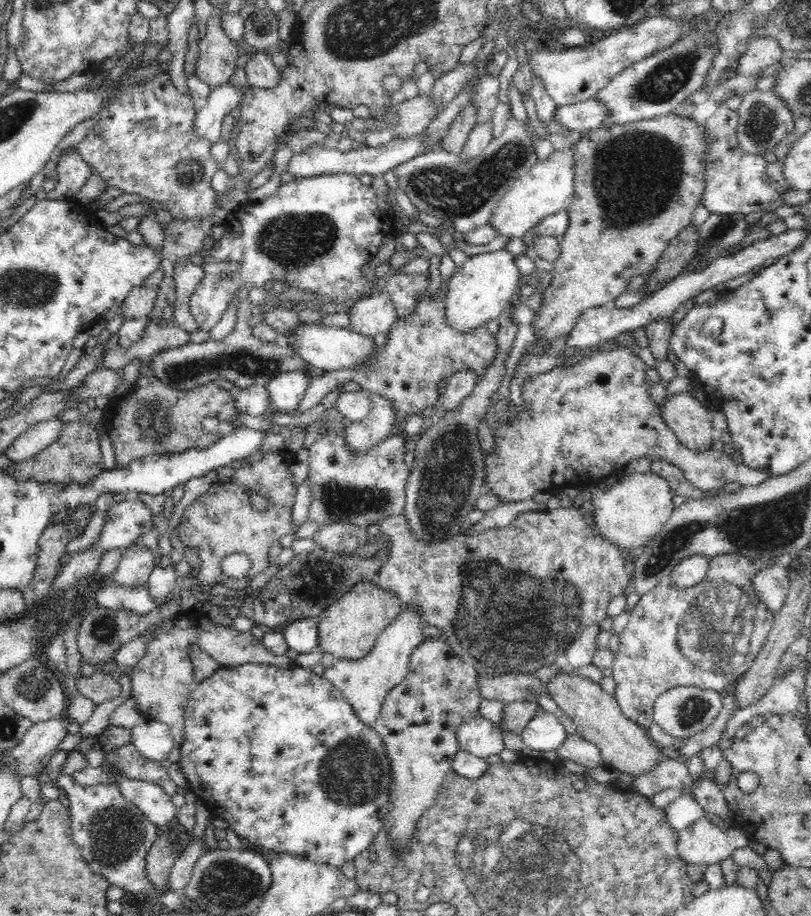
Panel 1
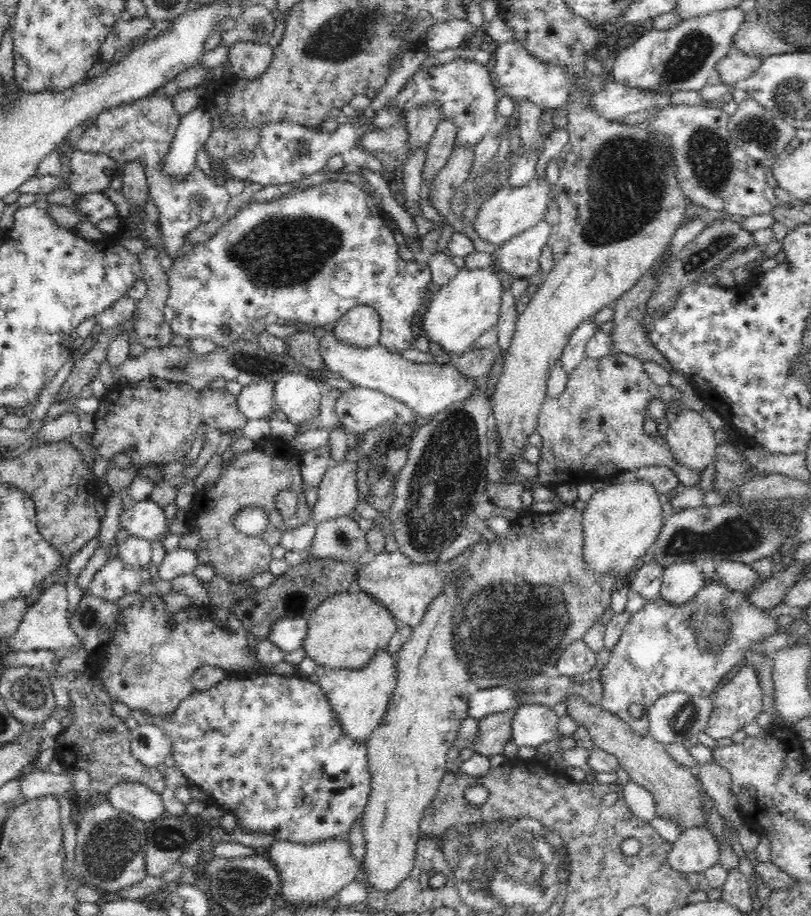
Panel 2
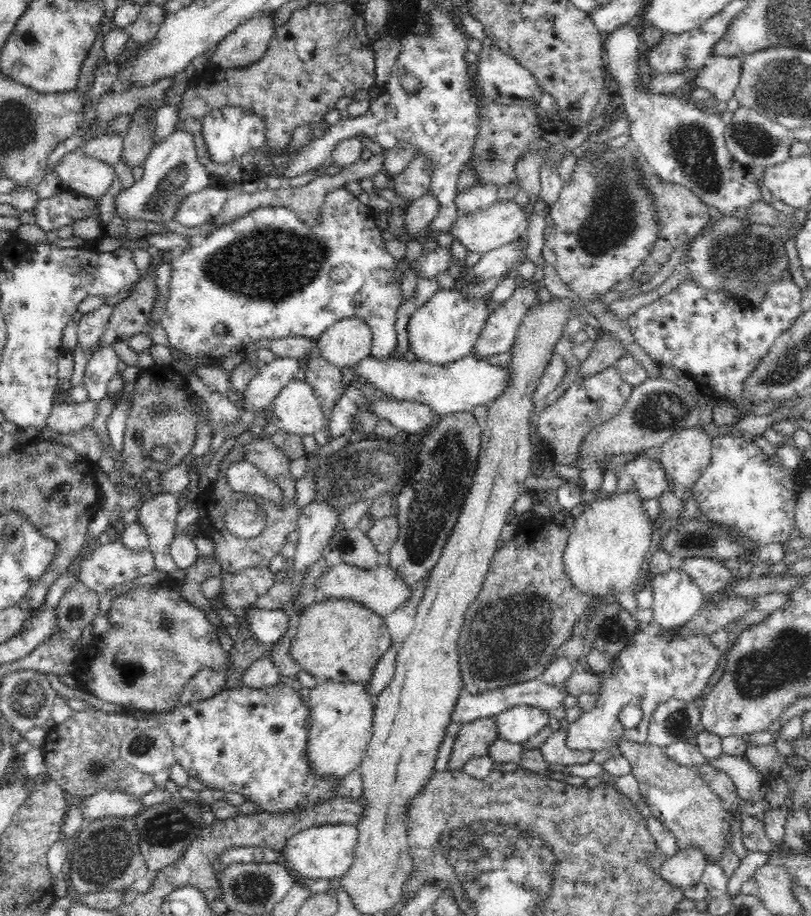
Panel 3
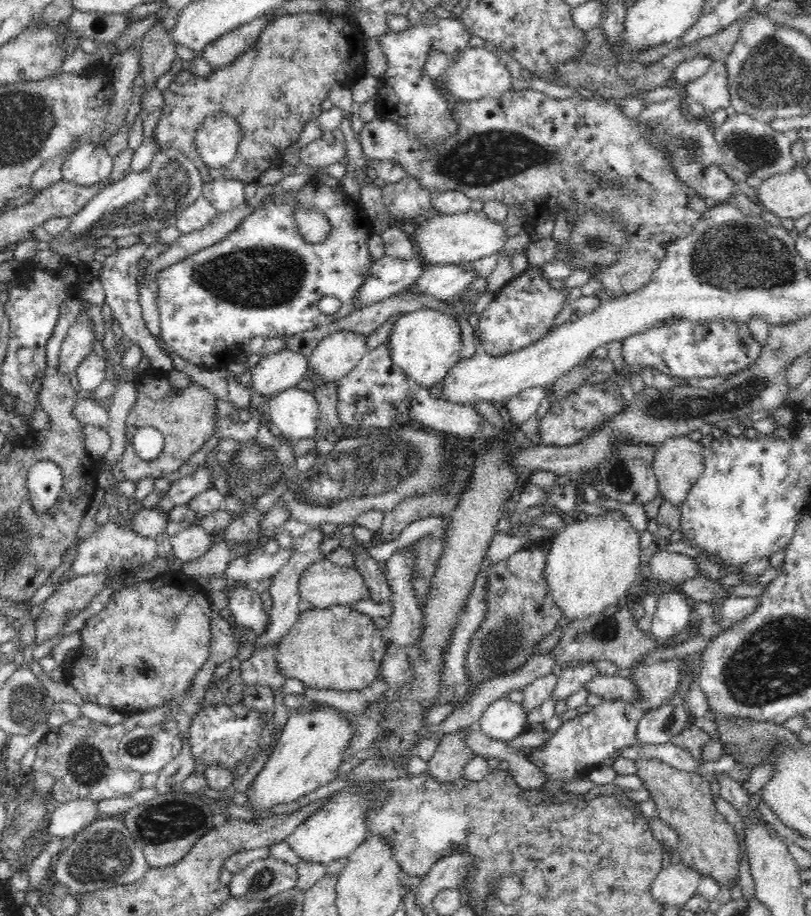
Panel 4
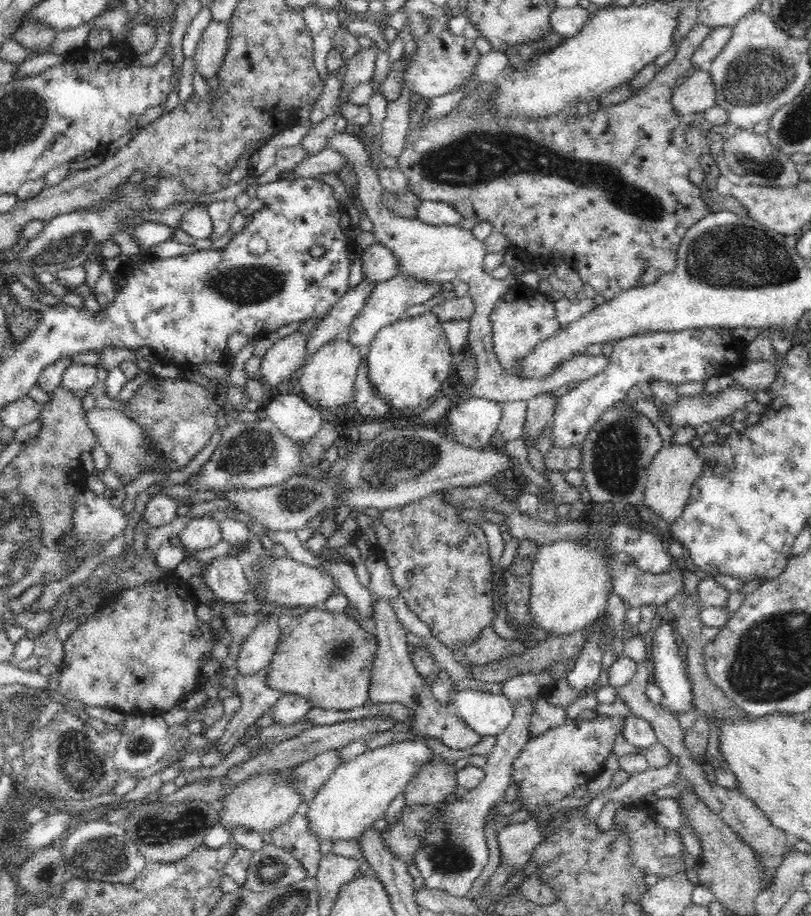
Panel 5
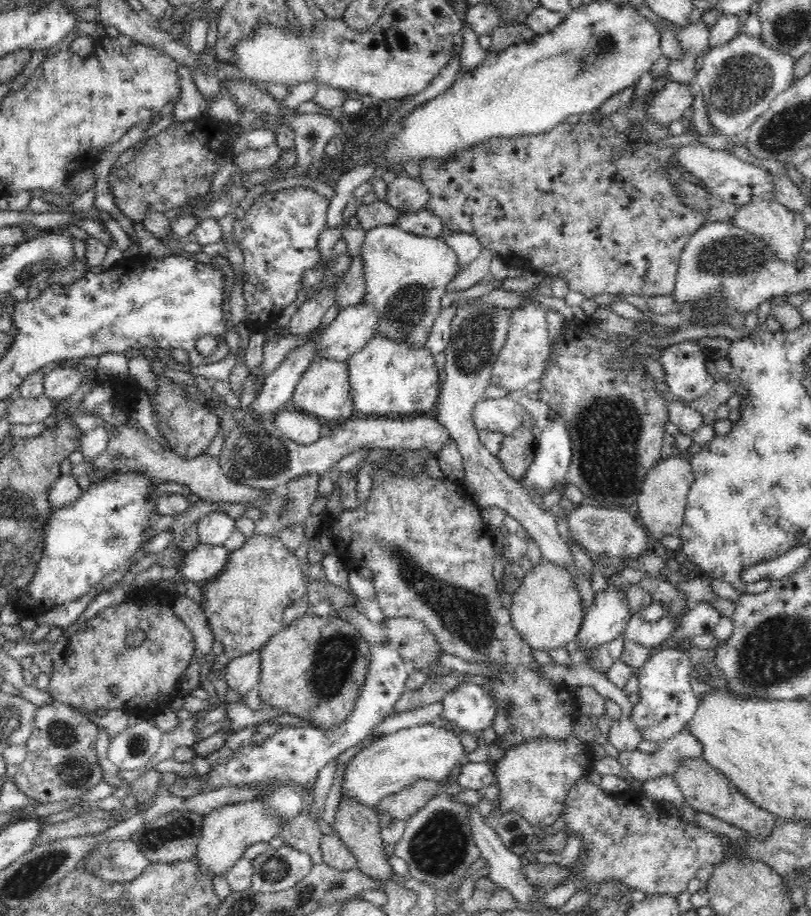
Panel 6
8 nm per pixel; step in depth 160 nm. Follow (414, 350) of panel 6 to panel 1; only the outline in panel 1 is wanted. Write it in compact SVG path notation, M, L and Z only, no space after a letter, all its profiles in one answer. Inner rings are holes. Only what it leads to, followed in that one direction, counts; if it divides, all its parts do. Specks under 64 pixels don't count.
M506 248L468 257L446 285L446 321L450 327L458 332L470 332L484 327L491 320L501 318L512 296L524 282L520 281L514 259L516 257L507 252Z

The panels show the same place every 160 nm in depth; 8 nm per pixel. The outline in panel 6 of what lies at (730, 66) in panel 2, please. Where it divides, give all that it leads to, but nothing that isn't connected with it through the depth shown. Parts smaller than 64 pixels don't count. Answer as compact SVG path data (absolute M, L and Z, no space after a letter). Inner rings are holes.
M668 81L663 89L660 89L650 100L645 108L647 117L656 124L669 124L674 120L682 118L683 112L692 106L694 93L690 85L680 84L679 82Z

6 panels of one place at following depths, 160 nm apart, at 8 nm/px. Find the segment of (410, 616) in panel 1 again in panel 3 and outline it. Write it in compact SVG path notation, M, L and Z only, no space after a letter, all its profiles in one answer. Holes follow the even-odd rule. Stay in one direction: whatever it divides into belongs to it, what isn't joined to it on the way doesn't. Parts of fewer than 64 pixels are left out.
M318 679L308 701L310 730L308 730L305 758L313 774L323 778L344 778L358 768L372 738L376 707L368 693L368 683L342 683Z

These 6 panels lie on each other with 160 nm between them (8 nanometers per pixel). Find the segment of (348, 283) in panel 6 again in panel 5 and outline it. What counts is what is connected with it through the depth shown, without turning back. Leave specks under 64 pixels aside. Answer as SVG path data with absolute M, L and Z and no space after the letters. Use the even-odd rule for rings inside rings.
M372 244L364 250L360 260L362 261L363 278L371 284L378 284L397 276L400 261L390 249L380 245Z

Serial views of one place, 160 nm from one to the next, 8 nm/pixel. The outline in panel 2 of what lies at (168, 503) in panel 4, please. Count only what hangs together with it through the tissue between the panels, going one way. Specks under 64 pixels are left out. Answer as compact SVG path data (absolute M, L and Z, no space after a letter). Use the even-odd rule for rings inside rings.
M148 498L136 501L130 508L124 508L119 525L130 536L162 542L169 533L170 515L171 511Z

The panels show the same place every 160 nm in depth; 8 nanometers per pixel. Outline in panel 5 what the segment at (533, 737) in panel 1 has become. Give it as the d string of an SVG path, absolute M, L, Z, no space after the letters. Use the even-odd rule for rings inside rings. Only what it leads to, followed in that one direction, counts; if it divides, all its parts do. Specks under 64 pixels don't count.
M460 690L452 694L452 708L456 717L481 737L495 738L502 734L514 718L514 704L506 696L482 692L482 690Z

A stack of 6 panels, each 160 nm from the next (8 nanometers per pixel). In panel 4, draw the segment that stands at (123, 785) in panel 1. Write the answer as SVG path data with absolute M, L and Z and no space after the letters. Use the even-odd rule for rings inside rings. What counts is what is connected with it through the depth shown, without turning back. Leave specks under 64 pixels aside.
M74 800L67 804L56 804L47 817L48 839L64 838L66 841L77 832L84 830L98 819L98 802L92 800Z

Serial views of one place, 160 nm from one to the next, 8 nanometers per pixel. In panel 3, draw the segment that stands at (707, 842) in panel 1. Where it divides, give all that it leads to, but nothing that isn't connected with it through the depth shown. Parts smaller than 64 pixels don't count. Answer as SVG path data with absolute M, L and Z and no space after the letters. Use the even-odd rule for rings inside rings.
M692 846L686 850L678 850L674 856L667 858L661 866L661 875L676 891L683 892L701 881L707 864L704 853Z

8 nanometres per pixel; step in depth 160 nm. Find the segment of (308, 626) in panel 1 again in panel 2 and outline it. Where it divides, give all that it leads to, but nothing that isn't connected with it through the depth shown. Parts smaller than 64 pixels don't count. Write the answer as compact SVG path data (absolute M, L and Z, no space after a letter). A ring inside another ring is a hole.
M301 616L296 618L280 617L271 624L267 638L286 653L302 648L307 632L307 619Z

